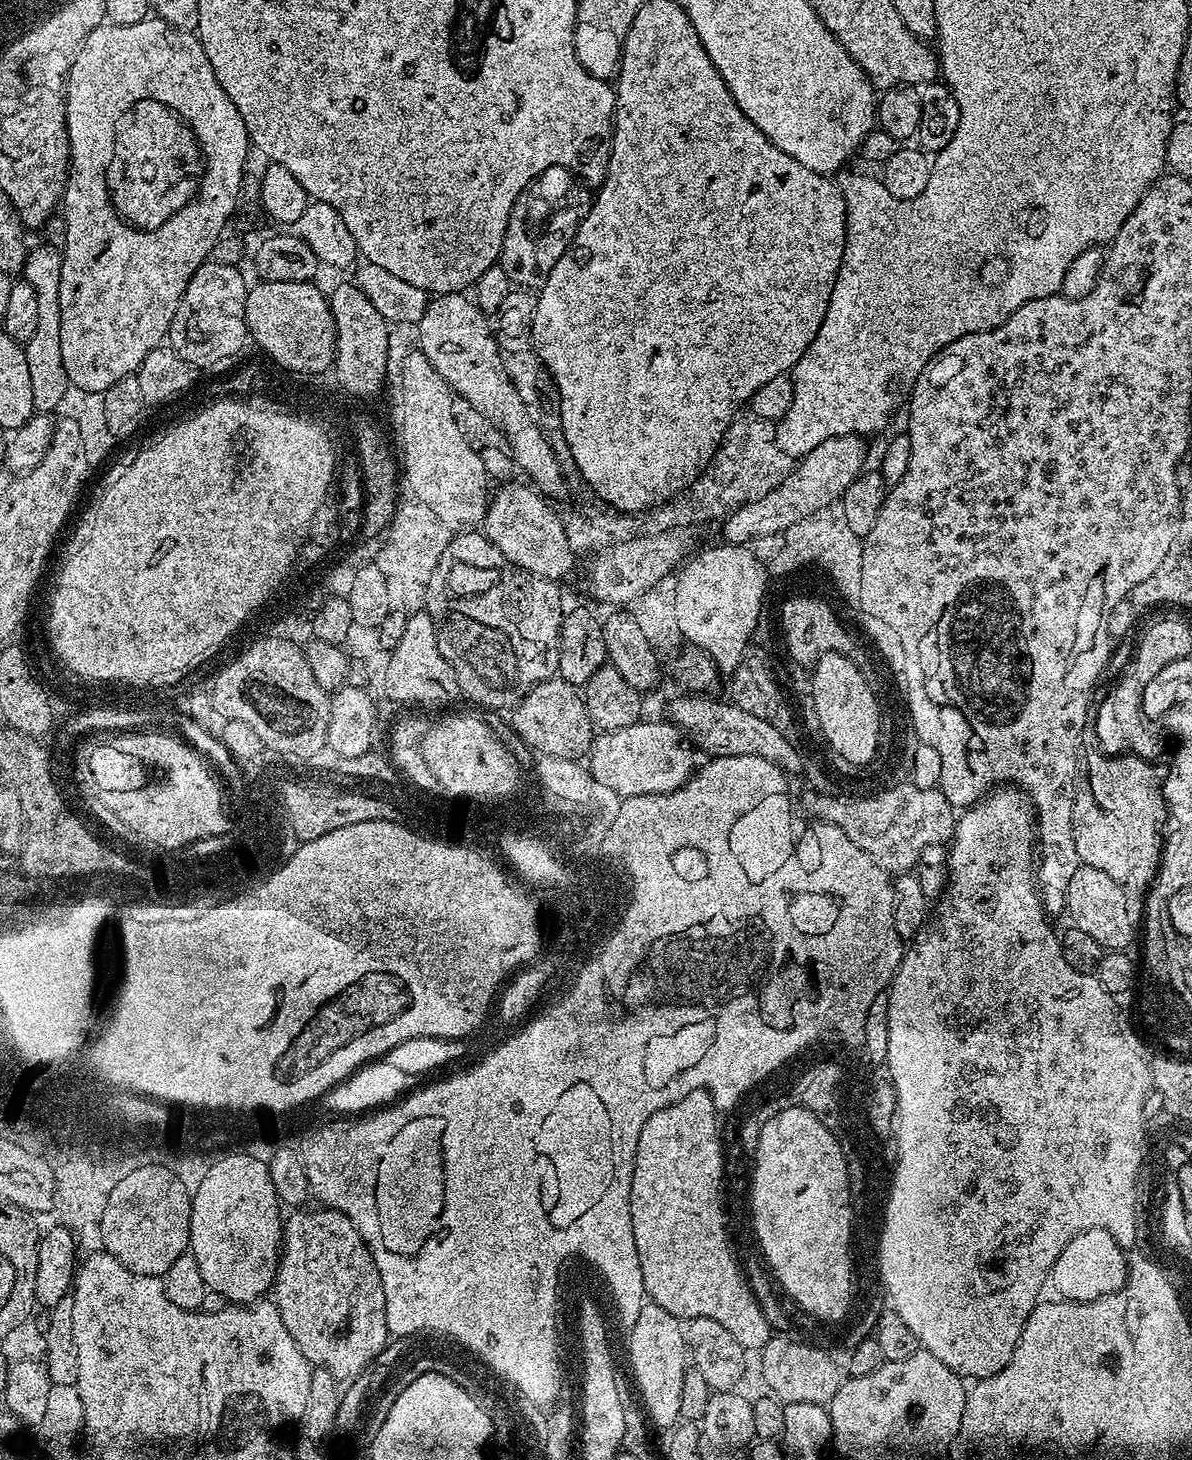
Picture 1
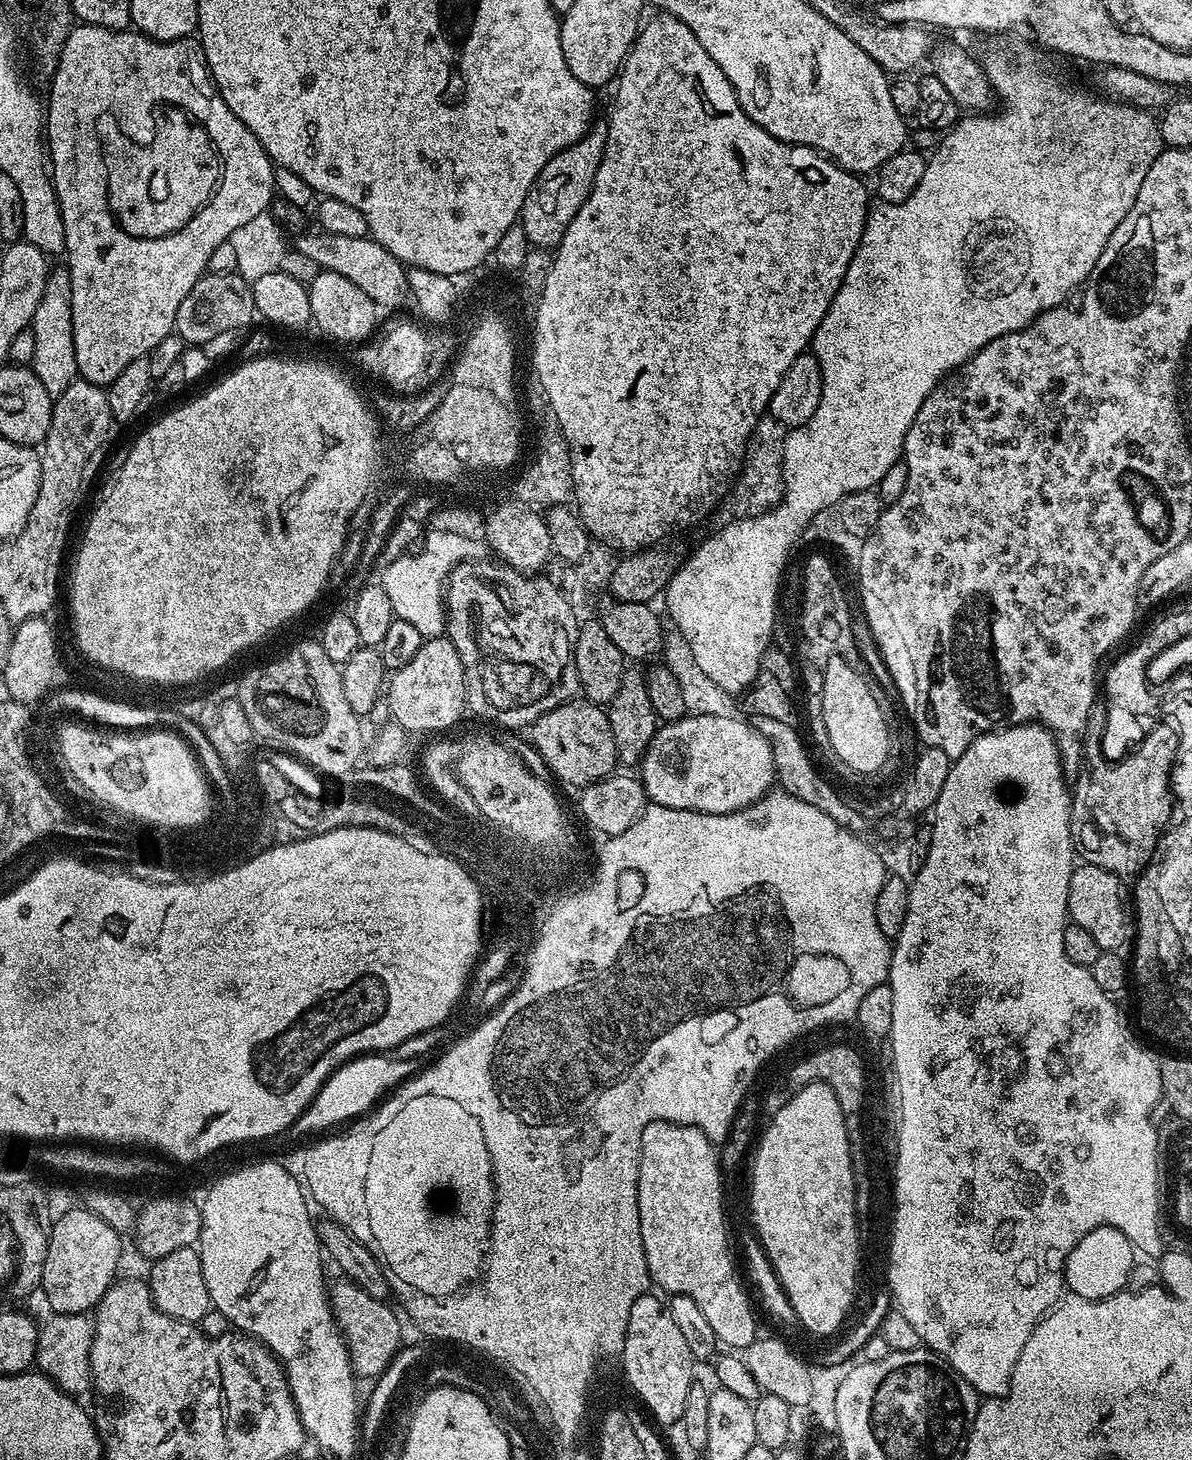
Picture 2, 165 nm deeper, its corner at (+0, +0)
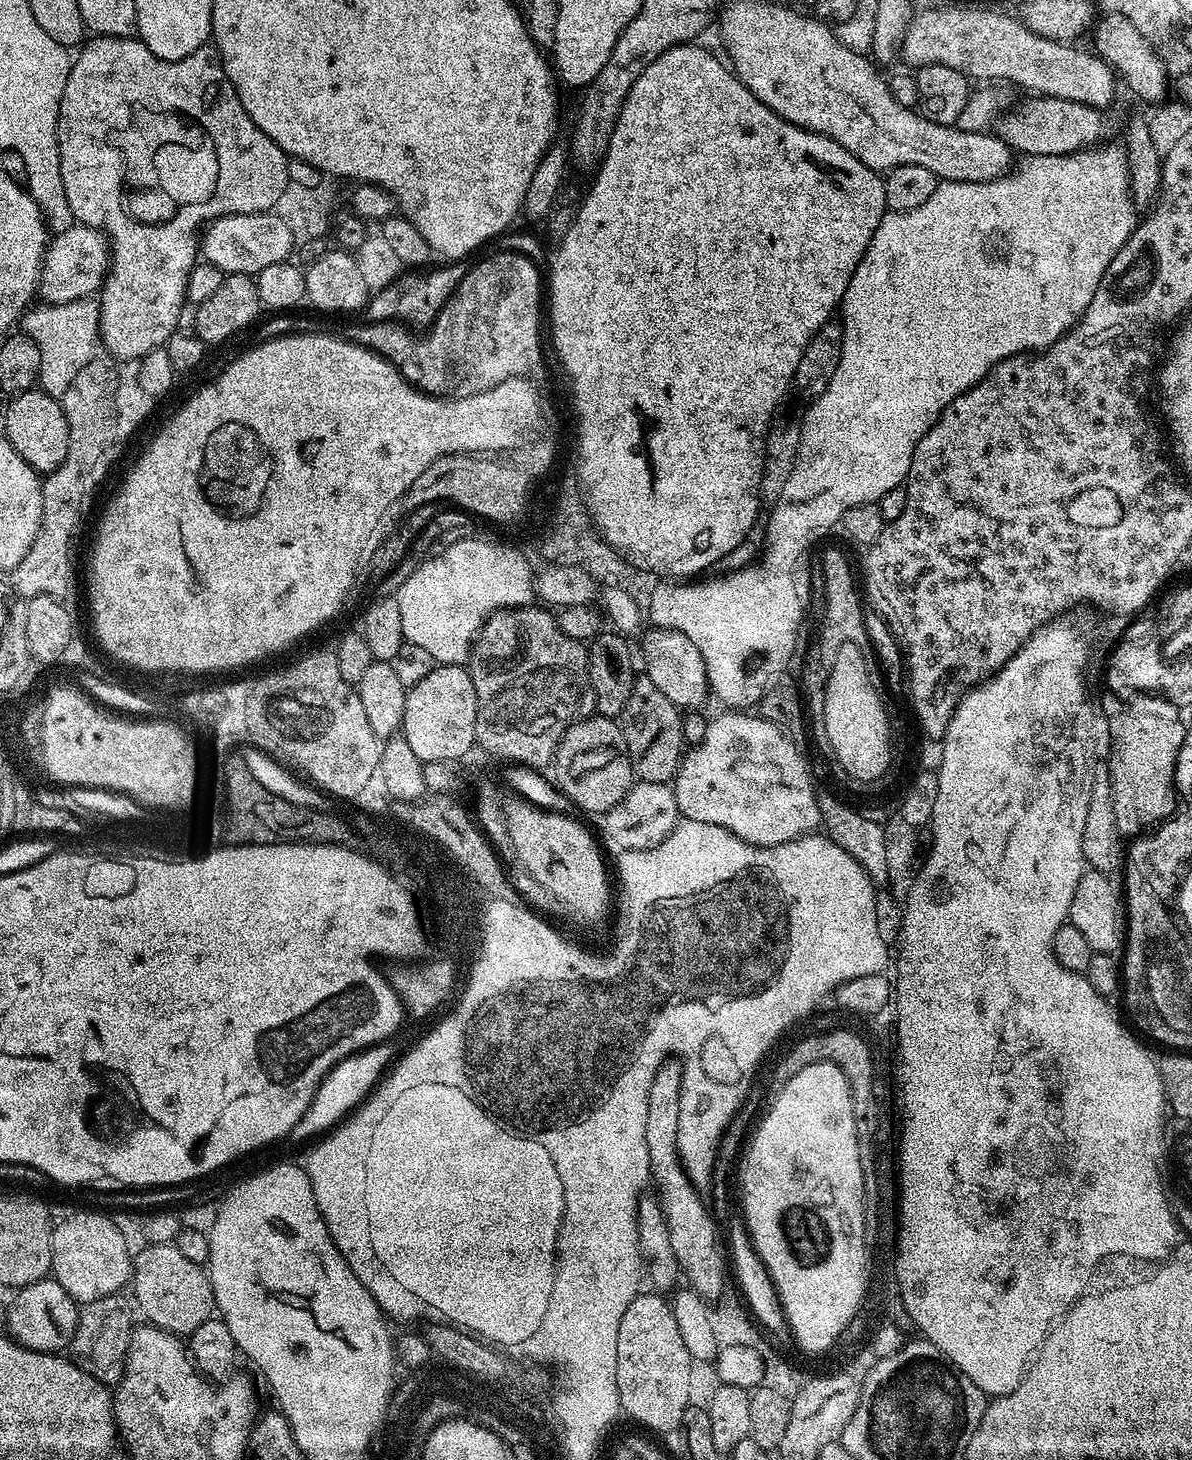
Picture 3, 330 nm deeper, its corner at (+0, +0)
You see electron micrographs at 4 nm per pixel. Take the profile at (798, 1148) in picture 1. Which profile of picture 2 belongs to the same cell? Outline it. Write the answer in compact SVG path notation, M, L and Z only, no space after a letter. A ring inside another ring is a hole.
M811 1084L802 1090L798 1090L788 1097L787 1109L772 1123L772 1132L765 1139L764 1149L760 1151L760 1158L756 1163L757 1180L757 1225L755 1234L760 1240L761 1246L768 1255L769 1260L776 1260L773 1269L778 1278L782 1278L782 1286L786 1286L788 1306L790 1312L800 1312L804 1332L828 1332L836 1328L837 1321L843 1316L845 1308L852 1297L853 1269L859 1254L859 1230L856 1223L856 1190L855 1175L852 1173L851 1146L848 1144L847 1126L844 1121L844 1111L834 1094L834 1090L828 1084Z

